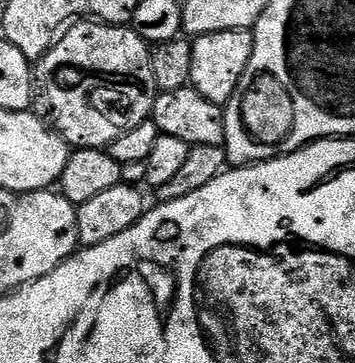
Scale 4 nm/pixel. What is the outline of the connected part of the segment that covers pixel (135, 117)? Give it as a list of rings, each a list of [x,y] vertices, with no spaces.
[[[84,19],[79,23],[72,23],[63,30],[62,36],[53,44],[52,48],[40,58],[38,62],[38,93],[44,96],[44,105],[48,108],[48,113],[52,116],[51,124],[57,133],[68,142],[69,146],[77,149],[107,149],[126,131],[134,131],[138,123],[149,120],[152,115],[152,104],[156,102],[158,92],[154,83],[154,75],[150,67],[150,45],[140,38],[130,27],[121,27],[118,25],[106,25],[95,19]]]

